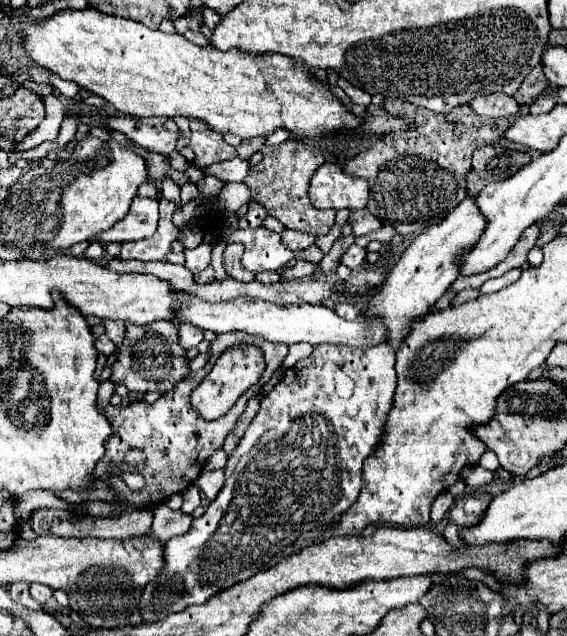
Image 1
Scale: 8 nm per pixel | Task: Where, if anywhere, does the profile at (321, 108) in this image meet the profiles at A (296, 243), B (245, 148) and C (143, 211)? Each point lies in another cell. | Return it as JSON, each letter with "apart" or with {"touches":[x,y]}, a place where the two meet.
{"A":"apart","B":{"touches":[254,137]},"C":"apart"}

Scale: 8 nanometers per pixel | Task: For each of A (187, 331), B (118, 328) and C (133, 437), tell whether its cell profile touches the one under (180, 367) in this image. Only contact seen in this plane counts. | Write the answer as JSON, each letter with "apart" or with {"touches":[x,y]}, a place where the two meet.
{"A":{"touches":[177,339]},"B":{"touches":[123,339]},"C":{"touches":[175,384]}}

